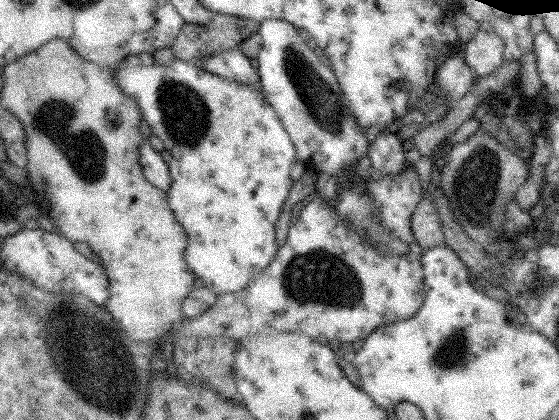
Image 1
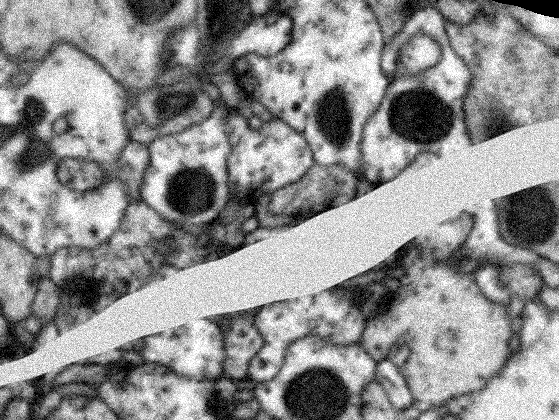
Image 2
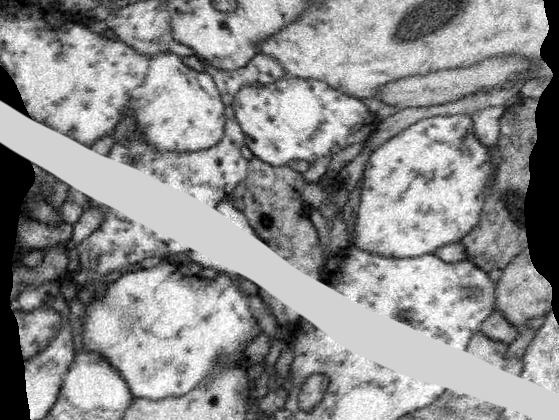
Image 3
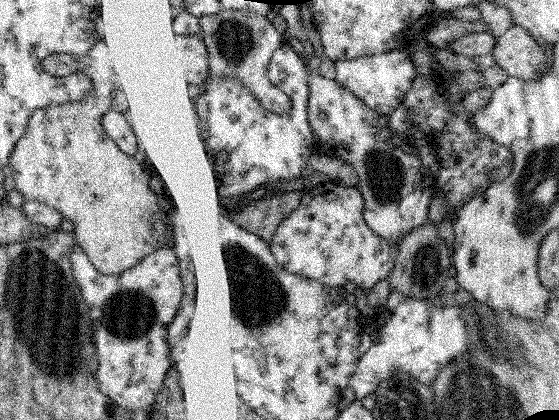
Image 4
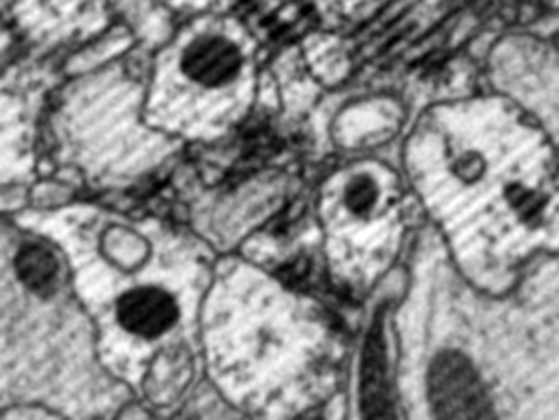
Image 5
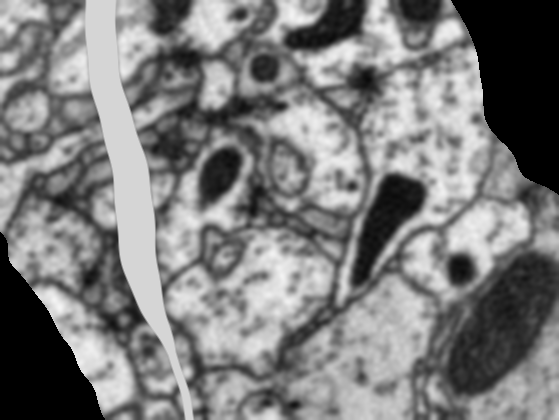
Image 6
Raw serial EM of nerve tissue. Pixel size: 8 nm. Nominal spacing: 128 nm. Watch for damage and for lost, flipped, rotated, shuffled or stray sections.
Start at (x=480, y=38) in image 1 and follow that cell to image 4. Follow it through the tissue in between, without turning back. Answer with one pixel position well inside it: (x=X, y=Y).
(x=519, y=56)

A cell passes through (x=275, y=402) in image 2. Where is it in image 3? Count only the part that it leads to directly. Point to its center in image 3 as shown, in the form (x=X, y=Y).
(x=171, y=328)

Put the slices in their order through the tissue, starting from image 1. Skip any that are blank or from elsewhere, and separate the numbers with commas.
1, 6, 4, 2, 5, 3

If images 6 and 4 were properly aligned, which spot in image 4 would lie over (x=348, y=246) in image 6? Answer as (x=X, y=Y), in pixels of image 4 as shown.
(x=238, y=225)

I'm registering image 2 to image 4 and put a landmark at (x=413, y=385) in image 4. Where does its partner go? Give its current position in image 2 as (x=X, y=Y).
(x=207, y=5)

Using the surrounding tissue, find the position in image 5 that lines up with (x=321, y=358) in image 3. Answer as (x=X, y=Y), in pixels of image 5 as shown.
(x=153, y=251)

